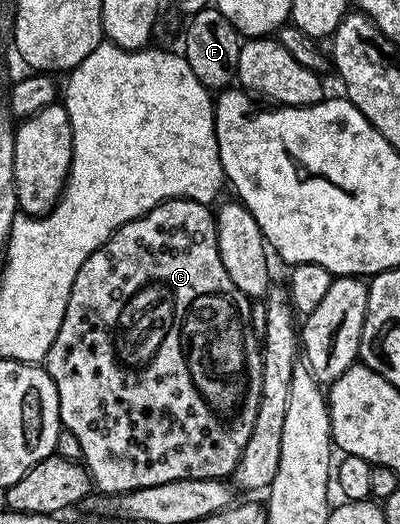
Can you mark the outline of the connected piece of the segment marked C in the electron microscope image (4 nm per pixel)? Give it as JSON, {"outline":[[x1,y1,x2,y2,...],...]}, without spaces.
{"outline":[[164,200,159,206,155,206,147,214,119,226,115,234,99,250,79,266,79,274,75,274,75,282,71,286,71,294,67,298,67,310,63,314,62,325,59,326,58,334,47,350,43,361,45,373,55,382,55,390,59,394,59,414,61,426,64,431,75,434,79,442,79,450,83,457,83,463,92,487,98,492,104,492,110,496,117,496,121,492,134,492,143,490,147,486,163,486,163,482,175,482,176,480,220,480,232,477,237,469,239,458,247,446,247,438,251,438,251,430,255,426,257,411,255,406,261,402,251,402,245,408,245,414,241,420,235,422,225,432,219,432,219,424,211,418,203,402,199,400,195,392,195,382,199,382,195,374,195,362,193,356,221,356,221,348,229,346,231,338,237,338,245,344,259,344,259,336,256,331,249,329,249,304,250,297,245,296,227,278,227,270,223,270,223,262,219,258,217,249,217,218,214,209,207,204,200,204,194,200]]}

